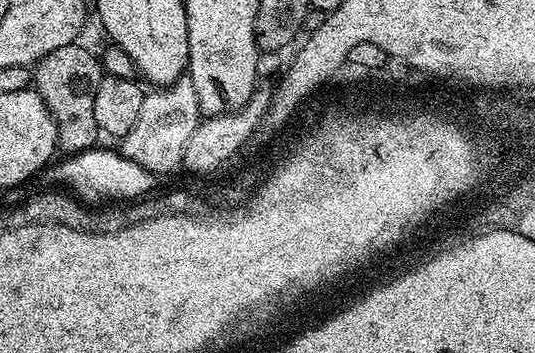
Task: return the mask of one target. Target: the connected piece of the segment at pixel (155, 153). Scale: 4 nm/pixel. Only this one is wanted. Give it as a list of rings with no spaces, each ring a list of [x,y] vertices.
[[[184,75],[171,86],[150,90],[144,96],[137,122],[120,138],[119,151],[149,172],[172,174],[182,164],[187,143],[200,125],[201,116],[193,83]]]

